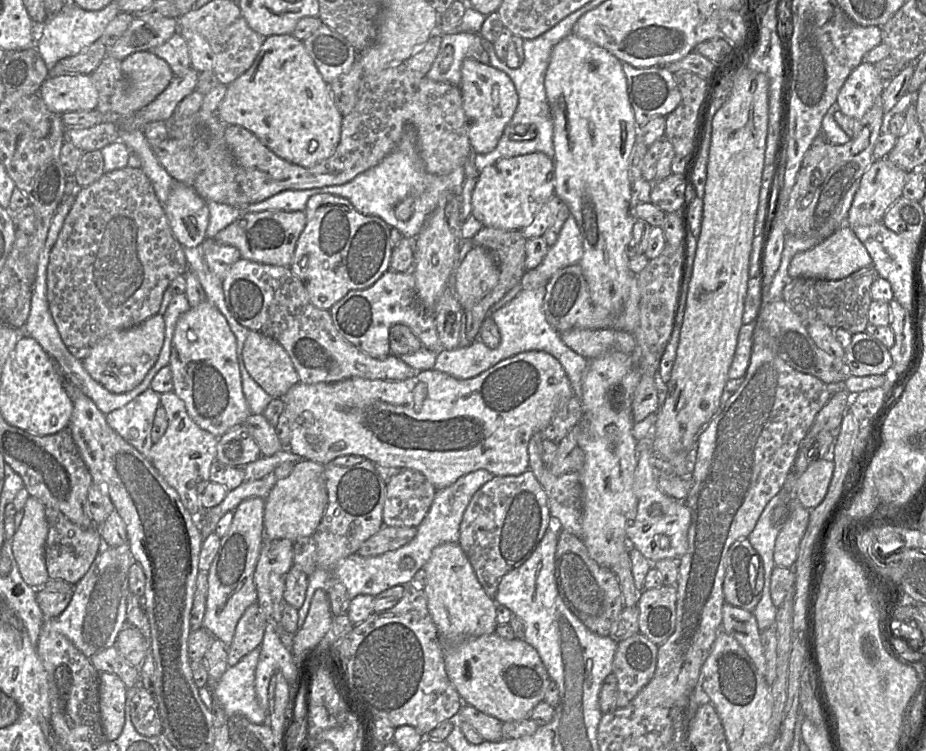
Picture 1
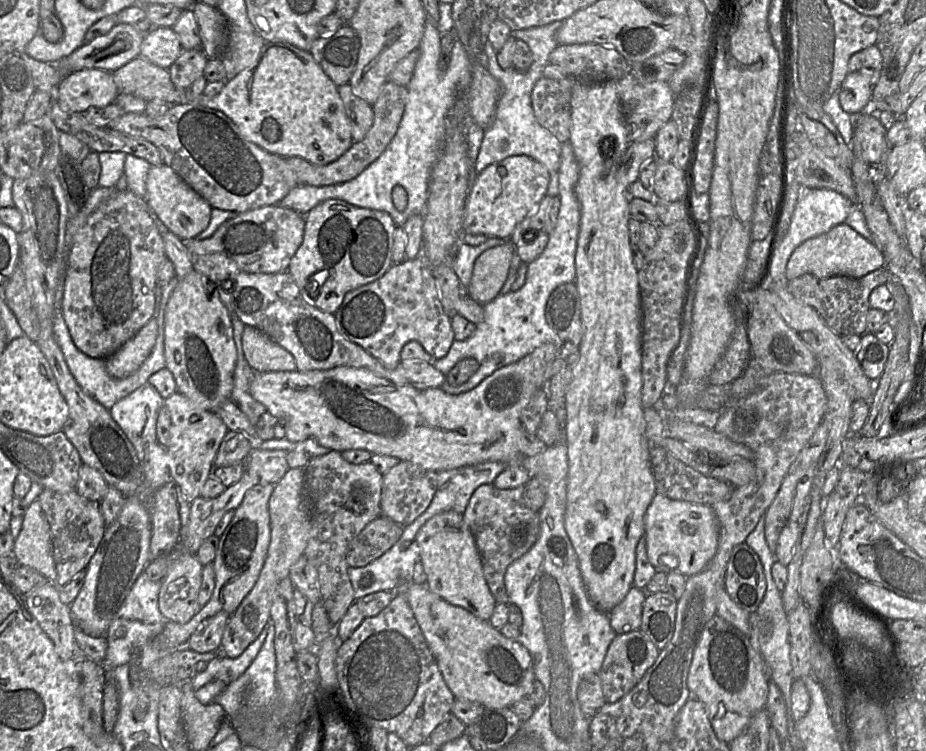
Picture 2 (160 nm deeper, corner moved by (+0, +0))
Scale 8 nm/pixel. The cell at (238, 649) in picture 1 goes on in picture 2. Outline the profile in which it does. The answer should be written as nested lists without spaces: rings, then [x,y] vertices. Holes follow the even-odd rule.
[[[289,468],[274,486],[269,499],[270,543],[264,565],[252,590],[229,618],[221,640],[223,655],[239,657],[270,620],[270,608],[278,584],[289,576],[293,564],[304,554],[310,535],[311,508],[304,485],[304,468]]]

